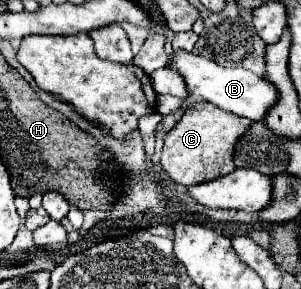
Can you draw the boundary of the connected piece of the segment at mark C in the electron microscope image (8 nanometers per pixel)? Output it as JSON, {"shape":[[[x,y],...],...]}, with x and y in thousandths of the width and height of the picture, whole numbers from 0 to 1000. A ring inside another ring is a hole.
{"shape":[[[658,349],[625,363],[605,412],[545,467],[545,516],[532,543],[538,592],[585,633],[611,647],[664,640],[678,626],[711,626],[784,585],[771,557],[777,502],[817,439],[837,433],[831,412],[797,412],[691,349]]]}

